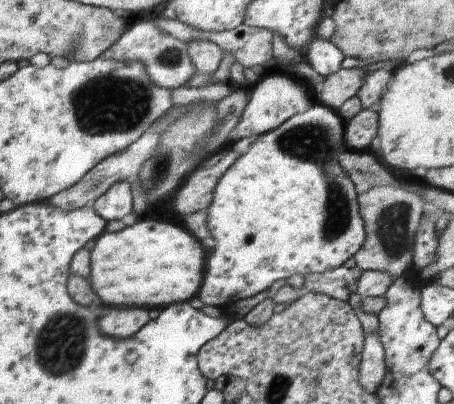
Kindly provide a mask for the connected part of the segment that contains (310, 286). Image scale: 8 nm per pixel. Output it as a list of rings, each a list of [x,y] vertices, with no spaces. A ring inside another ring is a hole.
[[[342,265],[323,273],[304,275],[305,282],[300,295],[307,292],[322,293],[339,301],[348,301],[350,294],[356,291],[359,278],[356,269],[356,266],[349,269]]]

